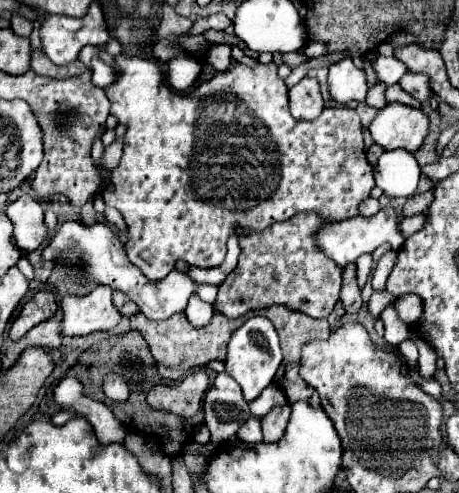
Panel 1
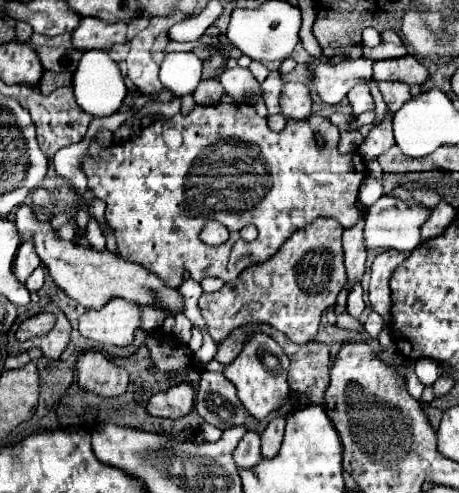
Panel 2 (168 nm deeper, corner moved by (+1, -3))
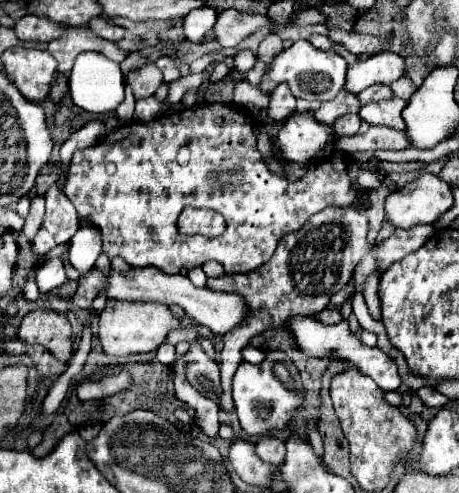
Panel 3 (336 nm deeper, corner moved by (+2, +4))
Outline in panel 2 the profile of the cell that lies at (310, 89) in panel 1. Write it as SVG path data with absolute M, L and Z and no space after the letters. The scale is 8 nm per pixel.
M284 84L282 114L294 120L306 120L312 114L312 94L306 84Z

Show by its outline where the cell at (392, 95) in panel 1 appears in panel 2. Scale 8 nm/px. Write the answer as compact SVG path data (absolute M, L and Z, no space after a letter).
M388 110L384 120L380 124L376 124L370 134L364 138L364 142L358 146L358 152L364 160L372 160L378 158L382 152L386 152L392 144L394 144L394 136L392 136L392 112Z

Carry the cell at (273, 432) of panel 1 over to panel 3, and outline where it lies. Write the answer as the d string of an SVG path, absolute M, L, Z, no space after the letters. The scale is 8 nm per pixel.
M261 437L255 445L255 453L261 461L279 467L285 461L285 443L277 437Z

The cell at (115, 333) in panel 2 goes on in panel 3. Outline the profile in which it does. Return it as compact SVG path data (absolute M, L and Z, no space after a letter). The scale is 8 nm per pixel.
M107 301L105 311L99 315L99 341L107 355L131 355L131 353L149 353L157 351L167 335L181 327L197 327L199 323L187 315L173 317L169 307L163 303L121 303Z

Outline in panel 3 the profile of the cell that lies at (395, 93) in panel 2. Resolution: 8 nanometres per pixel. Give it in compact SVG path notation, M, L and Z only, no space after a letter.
M371 85L369 89L365 89L363 93L359 93L357 95L357 99L359 99L359 103L361 105L365 105L365 103L369 103L369 101L381 101L381 99L391 99L393 95L389 93L389 87L387 85Z

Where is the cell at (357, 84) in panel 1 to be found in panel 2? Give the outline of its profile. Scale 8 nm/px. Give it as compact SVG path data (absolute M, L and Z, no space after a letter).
M356 84L356 88L352 88L348 92L348 100L350 100L354 116L360 116L362 112L374 108L374 100L372 100L370 88L366 84Z

